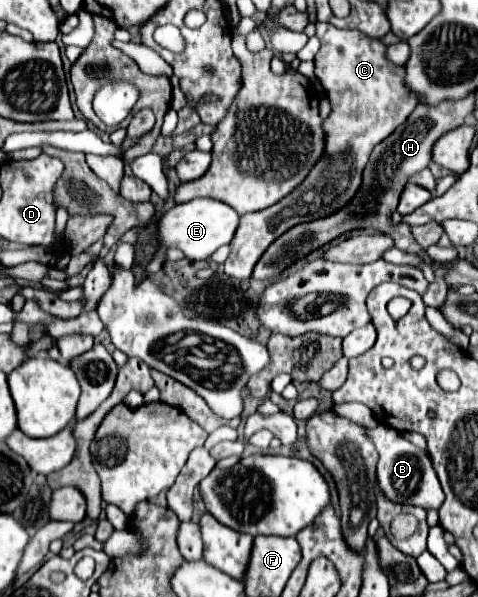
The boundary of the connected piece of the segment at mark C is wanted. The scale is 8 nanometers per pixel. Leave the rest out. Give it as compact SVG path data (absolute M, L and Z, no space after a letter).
M315 23L315 29L315 37L321 41L321 49L315 55L315 77L331 103L331 113L323 121L325 155L313 165L313 171L309 171L305 183L293 195L265 211L241 217L231 241L231 255L223 267L229 277L249 279L257 259L277 237L299 223L329 217L345 207L357 193L357 187L361 187L361 175L373 147L389 137L419 105L419 97L403 83L405 69L385 59L385 45L381 41L365 37L361 31L337 29L329 23Z

